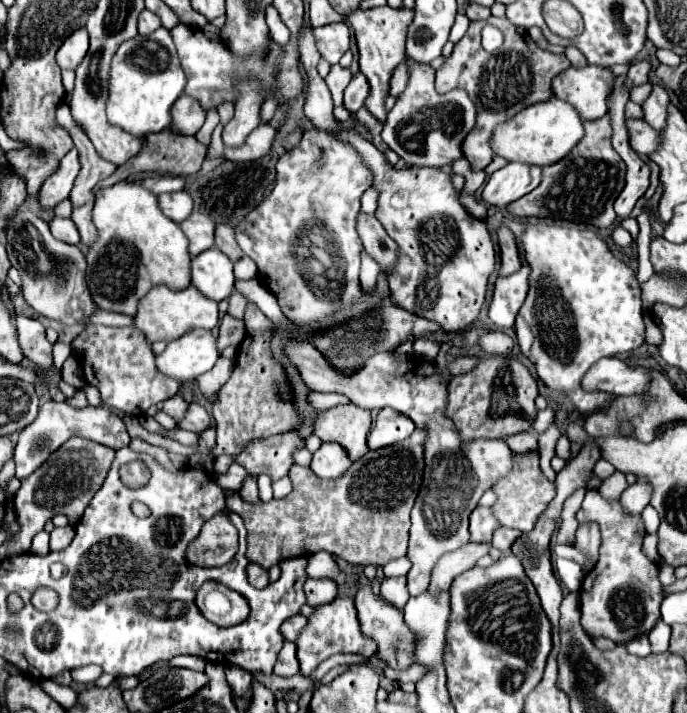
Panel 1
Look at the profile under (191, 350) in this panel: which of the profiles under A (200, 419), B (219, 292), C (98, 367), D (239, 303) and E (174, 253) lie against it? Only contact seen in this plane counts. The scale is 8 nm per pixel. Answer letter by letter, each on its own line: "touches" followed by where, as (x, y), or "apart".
A: apart
B: apart
C: touches (165, 374)
D: apart
E: apart

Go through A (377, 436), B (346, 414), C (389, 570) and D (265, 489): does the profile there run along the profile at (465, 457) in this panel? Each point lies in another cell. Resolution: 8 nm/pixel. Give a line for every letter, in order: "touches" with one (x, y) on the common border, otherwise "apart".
A: touches (400, 412)
B: touches (361, 407)
C: touches (411, 564)
D: apart

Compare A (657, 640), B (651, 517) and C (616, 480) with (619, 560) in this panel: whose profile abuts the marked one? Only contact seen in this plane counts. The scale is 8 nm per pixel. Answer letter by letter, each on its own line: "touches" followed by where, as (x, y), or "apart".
A: touches (653, 626)
B: touches (643, 523)
C: touches (606, 497)

